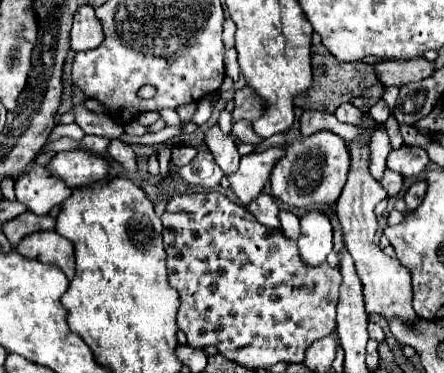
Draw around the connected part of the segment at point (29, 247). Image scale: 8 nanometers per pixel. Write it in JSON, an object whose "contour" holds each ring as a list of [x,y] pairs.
{"contour":[[[37,231],[21,239],[17,245],[17,253],[27,259],[37,259],[43,263],[57,265],[67,279],[75,275],[75,255],[69,239],[61,237],[55,231]]]}

